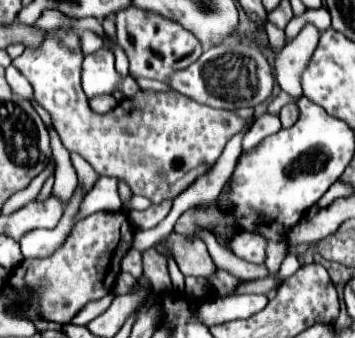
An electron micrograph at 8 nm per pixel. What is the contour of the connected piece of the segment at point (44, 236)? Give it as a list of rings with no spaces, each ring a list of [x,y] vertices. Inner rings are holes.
[[[77,186],[71,200],[65,204],[61,222],[53,230],[31,230],[29,234],[25,234],[19,240],[23,256],[25,258],[47,258],[49,254],[53,254],[57,246],[61,246],[61,242],[65,242],[65,238],[71,234],[75,226],[75,216],[79,212],[83,198],[85,198],[85,192],[81,190],[81,186]]]

